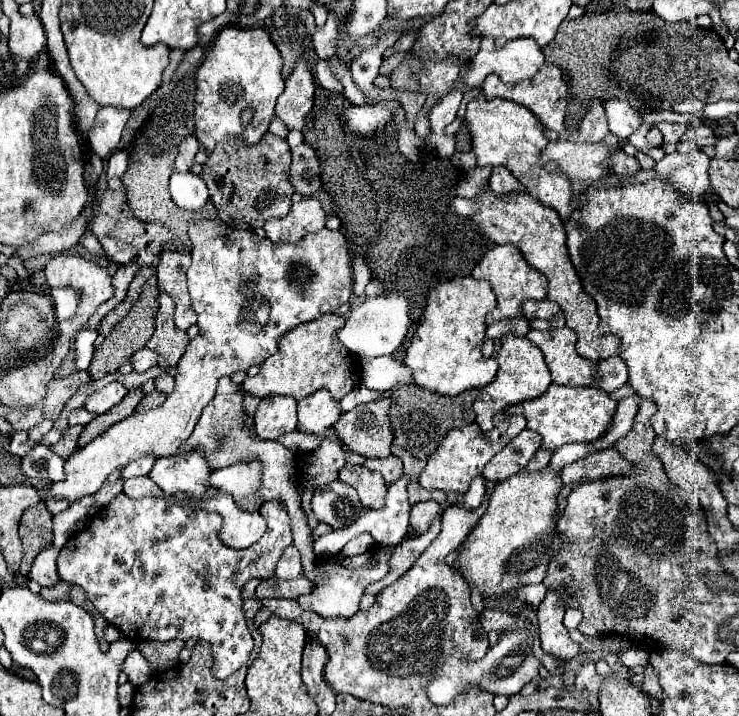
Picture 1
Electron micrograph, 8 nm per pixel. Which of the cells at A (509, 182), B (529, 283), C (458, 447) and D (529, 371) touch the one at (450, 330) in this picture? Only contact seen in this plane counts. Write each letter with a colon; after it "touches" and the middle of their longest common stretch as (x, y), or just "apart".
A: apart
B: touches (490, 287)
C: apart
D: touches (488, 382)

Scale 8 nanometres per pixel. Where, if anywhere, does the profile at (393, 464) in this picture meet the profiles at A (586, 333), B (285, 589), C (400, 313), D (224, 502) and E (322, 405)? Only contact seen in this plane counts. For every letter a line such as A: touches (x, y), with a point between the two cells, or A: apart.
A: apart
B: apart
C: apart
D: apart
E: apart

